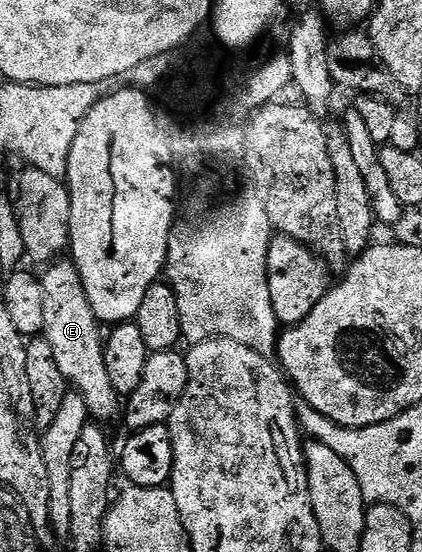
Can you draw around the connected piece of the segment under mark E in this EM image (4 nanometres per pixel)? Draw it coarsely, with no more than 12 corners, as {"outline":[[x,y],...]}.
{"outline":[[73,262],[41,276],[44,338],[94,421],[120,411]]}

